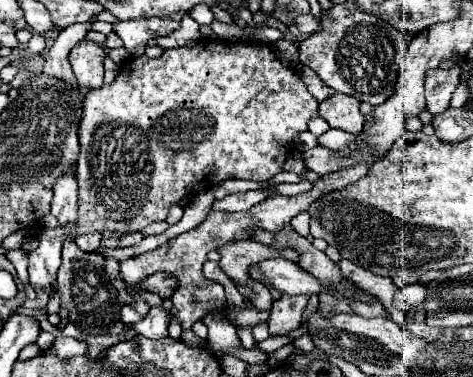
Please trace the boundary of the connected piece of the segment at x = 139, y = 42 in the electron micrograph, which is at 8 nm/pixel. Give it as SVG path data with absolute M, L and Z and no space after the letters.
M134 18L126 22L116 20L112 24L114 32L122 38L124 48L128 50L130 56L142 56L150 38L166 36L174 32L178 26L180 22L168 20L168 18Z

